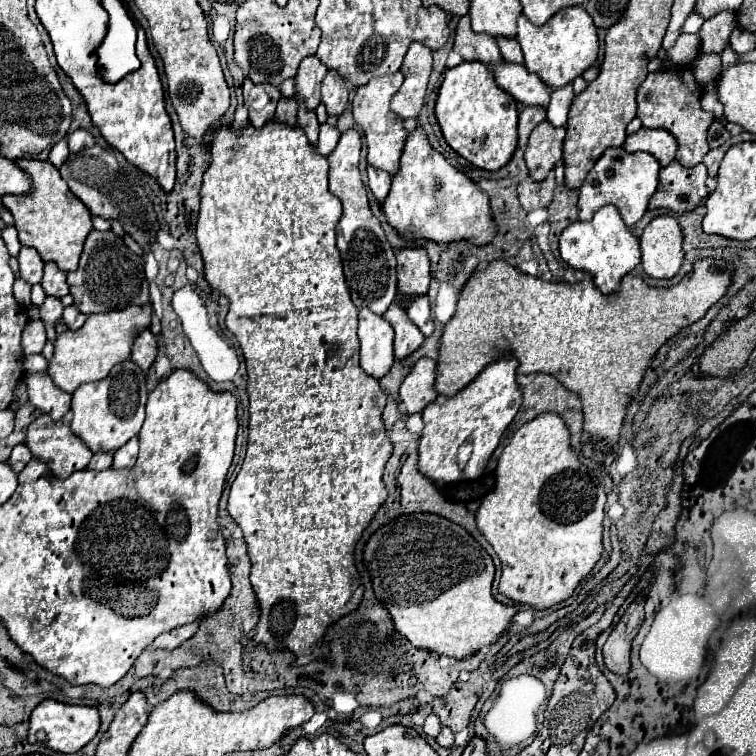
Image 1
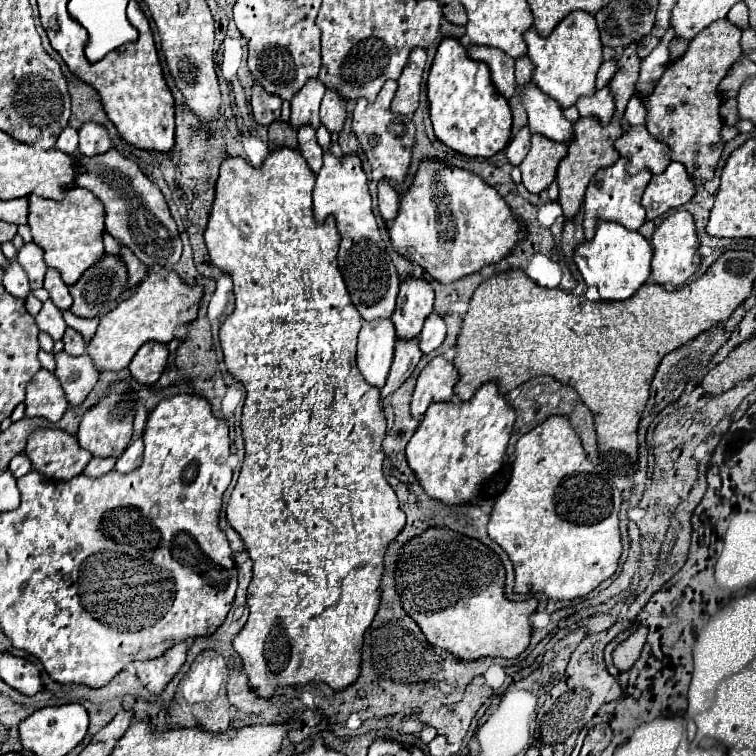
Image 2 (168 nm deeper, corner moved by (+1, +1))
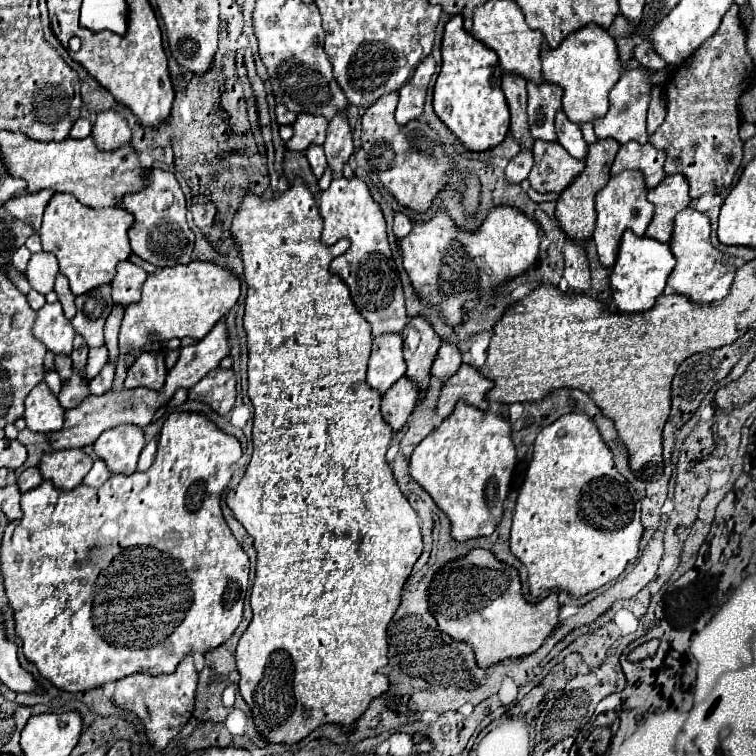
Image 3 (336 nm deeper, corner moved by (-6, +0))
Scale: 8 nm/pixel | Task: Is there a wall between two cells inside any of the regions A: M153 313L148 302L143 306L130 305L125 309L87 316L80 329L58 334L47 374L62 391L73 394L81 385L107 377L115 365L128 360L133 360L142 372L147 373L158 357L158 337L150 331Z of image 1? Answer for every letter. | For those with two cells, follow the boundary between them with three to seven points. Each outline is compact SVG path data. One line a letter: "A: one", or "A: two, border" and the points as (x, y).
A: two, border (149, 329), (145, 328), (134, 339), (129, 355), (130, 359)

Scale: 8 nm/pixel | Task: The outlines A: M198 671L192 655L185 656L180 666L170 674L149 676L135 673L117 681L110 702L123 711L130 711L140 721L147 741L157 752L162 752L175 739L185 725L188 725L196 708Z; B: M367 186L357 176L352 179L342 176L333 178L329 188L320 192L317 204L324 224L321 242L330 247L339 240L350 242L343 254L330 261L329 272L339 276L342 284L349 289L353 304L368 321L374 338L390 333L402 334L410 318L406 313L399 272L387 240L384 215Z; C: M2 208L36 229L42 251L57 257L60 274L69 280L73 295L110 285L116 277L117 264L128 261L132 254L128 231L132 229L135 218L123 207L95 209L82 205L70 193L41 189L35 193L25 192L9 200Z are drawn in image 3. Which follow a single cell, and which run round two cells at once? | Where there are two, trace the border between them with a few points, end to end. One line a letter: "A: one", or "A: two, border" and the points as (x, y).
A: one
B: one
C: two, border (55, 192), (44, 208), (38, 230)

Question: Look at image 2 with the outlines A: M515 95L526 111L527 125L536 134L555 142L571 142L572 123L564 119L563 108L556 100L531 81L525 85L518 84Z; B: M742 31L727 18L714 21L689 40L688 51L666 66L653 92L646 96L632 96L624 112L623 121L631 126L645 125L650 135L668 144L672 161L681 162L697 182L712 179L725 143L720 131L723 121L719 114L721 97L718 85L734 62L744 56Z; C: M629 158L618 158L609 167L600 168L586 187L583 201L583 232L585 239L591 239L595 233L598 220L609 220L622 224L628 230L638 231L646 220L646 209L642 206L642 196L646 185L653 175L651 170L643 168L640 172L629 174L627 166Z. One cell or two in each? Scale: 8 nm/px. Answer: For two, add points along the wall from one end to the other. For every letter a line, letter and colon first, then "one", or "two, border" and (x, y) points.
A: one
B: two, border (640, 97), (639, 101), (645, 109), (645, 124)
C: one

